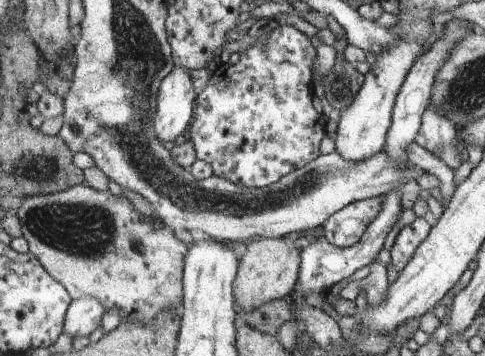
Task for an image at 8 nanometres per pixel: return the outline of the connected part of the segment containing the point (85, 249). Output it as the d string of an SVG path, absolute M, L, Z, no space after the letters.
M85 182L72 186L66 191L48 195L35 195L33 198L27 198L23 206L20 210L17 210L16 213L21 219L22 229L24 230L23 236L29 241L30 251L59 282L62 282L67 287L67 290L70 291L74 299L95 297L104 304L107 311L117 311L123 322L127 321L135 325L149 325L154 319L161 317L168 311L179 311L182 313L185 310L184 299L186 296L184 295L183 273L187 255L190 253L191 242L187 242L185 237L181 238L181 236L179 236L180 233L176 232L171 227L164 227L162 229L155 228L155 224L153 224L154 220L151 222L145 220L145 217L139 214L137 208L133 206L133 202L124 195L122 197L117 197L108 190L97 190L95 187L88 186Z

